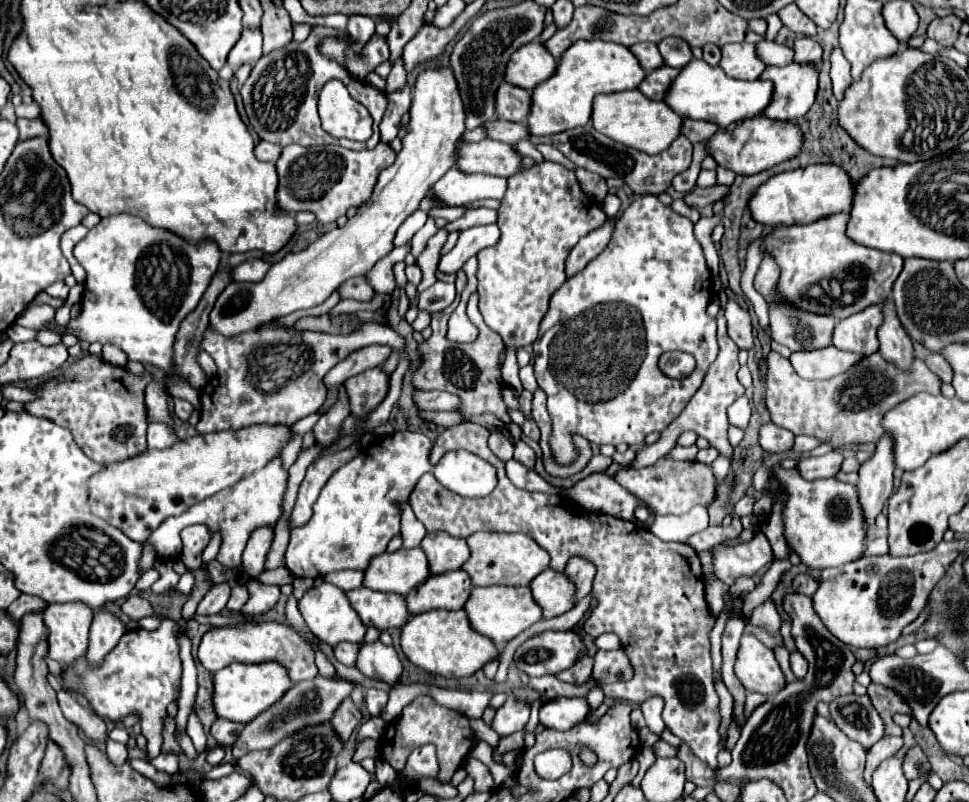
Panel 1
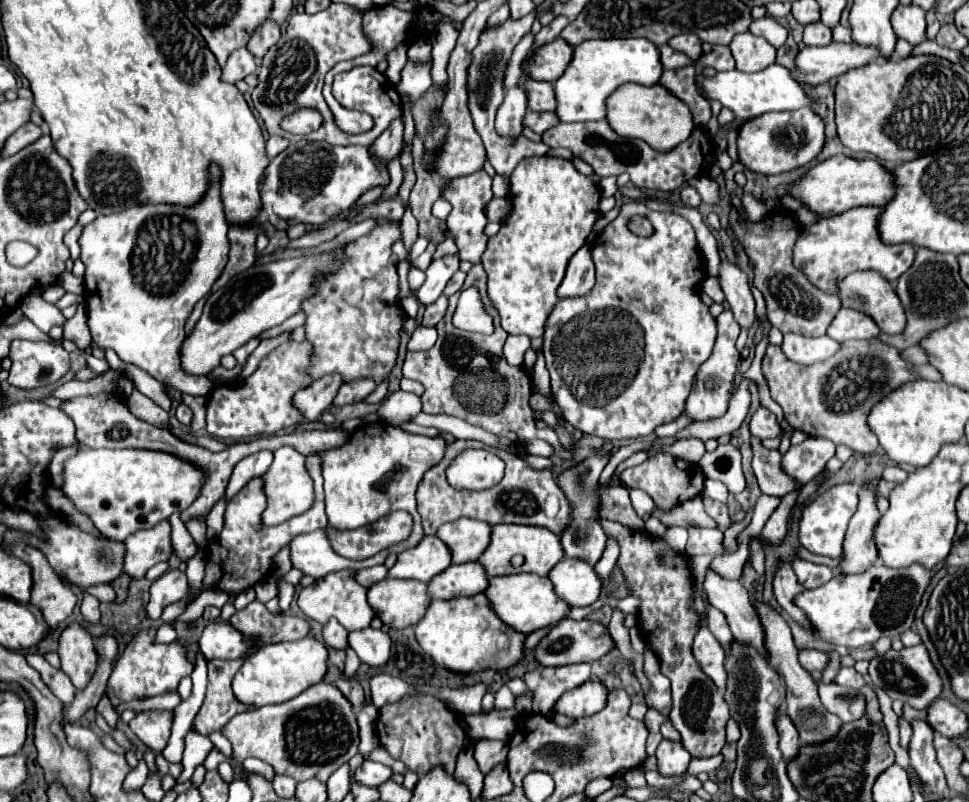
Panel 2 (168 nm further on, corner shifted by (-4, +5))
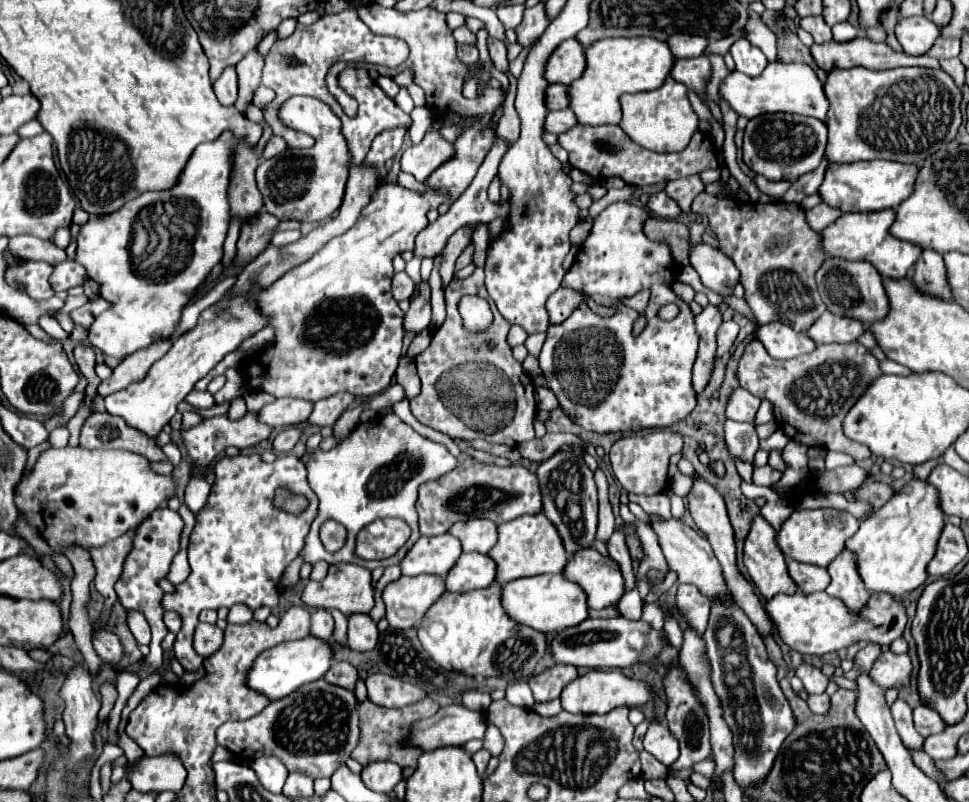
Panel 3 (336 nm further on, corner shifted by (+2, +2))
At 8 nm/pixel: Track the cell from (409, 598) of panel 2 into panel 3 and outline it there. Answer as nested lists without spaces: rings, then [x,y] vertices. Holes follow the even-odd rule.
[[[401,576],[399,580],[387,584],[383,600],[387,606],[387,620],[391,628],[413,628],[421,624],[421,618],[431,608],[433,602],[445,592],[443,576]]]

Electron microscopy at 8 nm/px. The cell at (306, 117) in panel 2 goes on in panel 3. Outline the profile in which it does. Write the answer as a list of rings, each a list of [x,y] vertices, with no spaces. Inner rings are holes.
[[[307,96],[289,98],[281,106],[279,116],[287,126],[313,136],[317,142],[309,150],[291,148],[289,152],[259,164],[255,178],[257,188],[263,196],[263,210],[273,216],[281,216],[281,220],[301,220],[301,222],[325,220],[341,206],[349,176],[347,168],[349,154],[345,138],[341,136],[341,120],[325,102]]]

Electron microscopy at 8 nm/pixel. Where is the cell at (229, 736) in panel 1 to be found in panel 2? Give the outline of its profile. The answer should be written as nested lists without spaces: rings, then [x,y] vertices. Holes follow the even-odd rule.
[[[325,681],[287,703],[239,713],[221,733],[231,741],[237,763],[243,763],[247,757],[257,757],[269,763],[277,775],[289,775],[295,781],[317,777],[325,783],[343,763],[357,755],[359,745],[359,727],[351,703],[335,685]]]

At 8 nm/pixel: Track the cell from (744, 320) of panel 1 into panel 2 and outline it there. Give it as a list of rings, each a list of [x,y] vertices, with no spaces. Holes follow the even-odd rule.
[[[723,261],[721,263],[721,273],[719,273],[719,283],[725,293],[725,299],[731,305],[731,311],[735,315],[735,321],[739,327],[749,329],[757,317],[755,317],[755,301],[749,289],[749,277],[743,273],[737,265]]]

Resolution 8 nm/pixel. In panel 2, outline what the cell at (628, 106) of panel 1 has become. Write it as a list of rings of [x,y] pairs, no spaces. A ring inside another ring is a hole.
[[[625,83],[607,97],[607,123],[617,135],[643,139],[657,151],[671,151],[695,129],[689,109],[677,97],[661,85],[645,87],[639,83]]]

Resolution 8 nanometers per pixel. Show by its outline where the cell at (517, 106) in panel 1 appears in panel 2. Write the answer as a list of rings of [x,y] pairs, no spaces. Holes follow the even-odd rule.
[[[525,81],[523,87],[527,93],[527,109],[529,111],[553,111],[555,109],[553,83]]]

